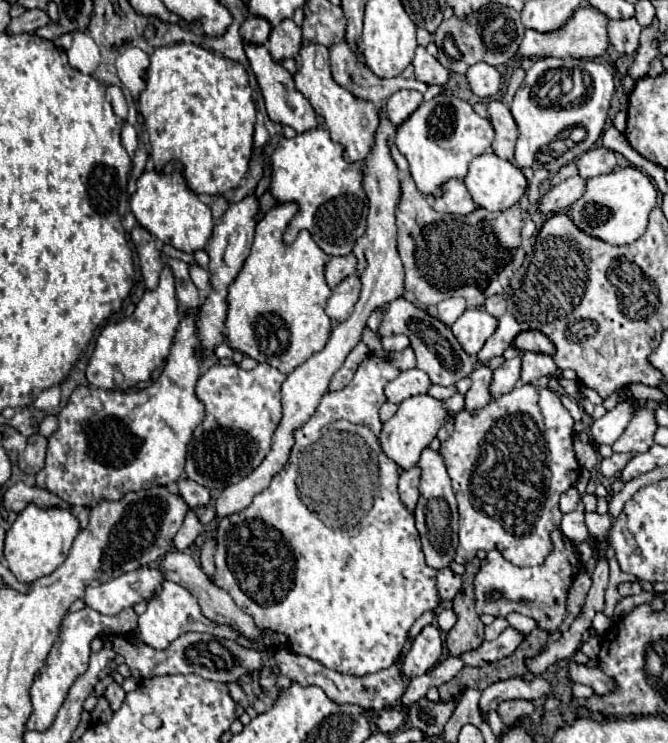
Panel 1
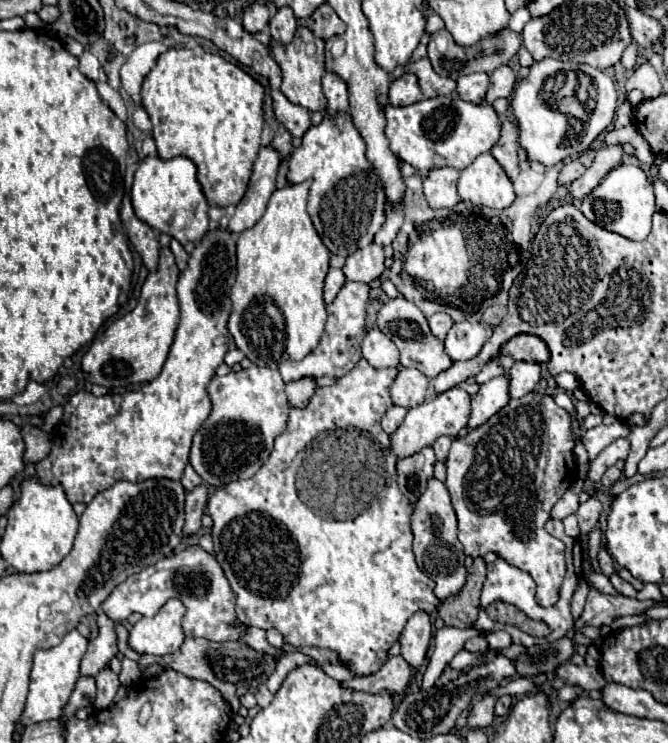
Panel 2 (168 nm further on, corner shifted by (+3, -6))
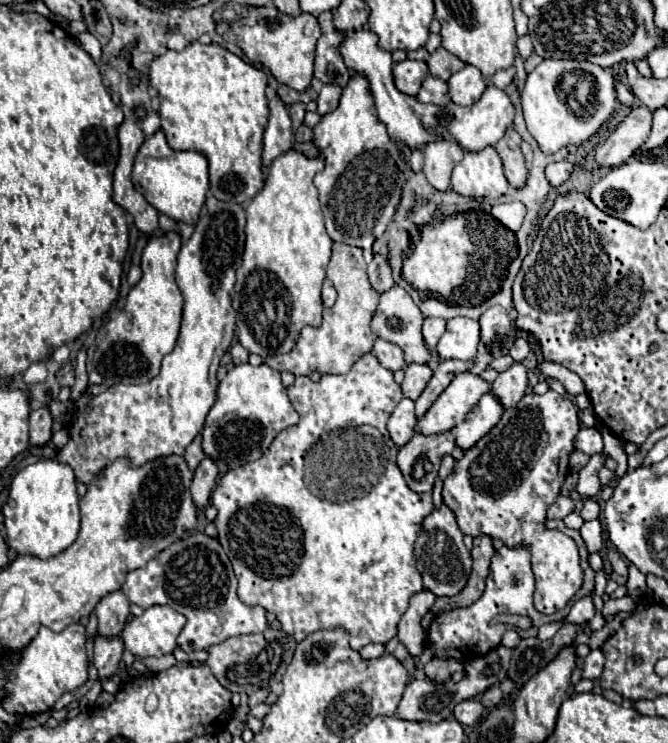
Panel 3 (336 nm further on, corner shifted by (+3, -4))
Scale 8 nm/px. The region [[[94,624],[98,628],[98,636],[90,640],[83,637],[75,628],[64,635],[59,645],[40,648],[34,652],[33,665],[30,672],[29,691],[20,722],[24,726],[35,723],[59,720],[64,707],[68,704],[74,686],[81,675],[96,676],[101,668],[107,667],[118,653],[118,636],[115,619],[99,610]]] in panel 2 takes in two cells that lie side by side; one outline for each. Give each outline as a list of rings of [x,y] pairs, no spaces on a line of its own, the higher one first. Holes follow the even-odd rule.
[[[99,610],[94,624],[98,628],[98,636],[90,640],[87,651],[81,661],[81,675],[96,676],[101,668],[107,667],[118,653],[118,636],[115,619]]]
[[[75,628],[64,635],[59,645],[40,648],[34,652],[28,696],[20,719],[24,726],[59,720],[72,696],[76,681],[81,677],[81,661],[87,651],[88,643],[89,639],[83,637],[81,632]]]

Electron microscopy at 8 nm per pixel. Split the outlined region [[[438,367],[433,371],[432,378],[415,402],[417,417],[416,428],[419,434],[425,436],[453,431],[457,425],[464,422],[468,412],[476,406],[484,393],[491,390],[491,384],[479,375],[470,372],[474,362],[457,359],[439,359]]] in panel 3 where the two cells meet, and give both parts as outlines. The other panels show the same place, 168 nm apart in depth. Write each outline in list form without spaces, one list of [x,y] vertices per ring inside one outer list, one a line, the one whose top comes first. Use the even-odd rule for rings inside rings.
[[[439,359],[438,367],[433,371],[432,378],[422,391],[420,397],[415,402],[415,414],[420,418],[426,414],[434,401],[438,399],[440,393],[450,385],[457,373],[470,372],[474,362],[461,361],[457,359]]]
[[[457,373],[426,414],[417,418],[415,430],[425,436],[453,431],[488,390],[491,384],[479,375]]]

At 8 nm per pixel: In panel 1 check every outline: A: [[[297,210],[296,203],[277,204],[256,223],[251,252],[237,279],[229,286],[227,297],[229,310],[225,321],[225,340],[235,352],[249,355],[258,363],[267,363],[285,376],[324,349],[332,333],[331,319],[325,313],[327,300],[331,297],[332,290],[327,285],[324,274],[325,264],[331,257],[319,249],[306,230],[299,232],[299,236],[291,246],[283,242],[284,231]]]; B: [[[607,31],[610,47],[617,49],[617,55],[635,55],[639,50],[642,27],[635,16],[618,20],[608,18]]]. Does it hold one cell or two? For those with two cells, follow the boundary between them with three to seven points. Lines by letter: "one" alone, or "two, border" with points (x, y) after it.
A: one
B: one

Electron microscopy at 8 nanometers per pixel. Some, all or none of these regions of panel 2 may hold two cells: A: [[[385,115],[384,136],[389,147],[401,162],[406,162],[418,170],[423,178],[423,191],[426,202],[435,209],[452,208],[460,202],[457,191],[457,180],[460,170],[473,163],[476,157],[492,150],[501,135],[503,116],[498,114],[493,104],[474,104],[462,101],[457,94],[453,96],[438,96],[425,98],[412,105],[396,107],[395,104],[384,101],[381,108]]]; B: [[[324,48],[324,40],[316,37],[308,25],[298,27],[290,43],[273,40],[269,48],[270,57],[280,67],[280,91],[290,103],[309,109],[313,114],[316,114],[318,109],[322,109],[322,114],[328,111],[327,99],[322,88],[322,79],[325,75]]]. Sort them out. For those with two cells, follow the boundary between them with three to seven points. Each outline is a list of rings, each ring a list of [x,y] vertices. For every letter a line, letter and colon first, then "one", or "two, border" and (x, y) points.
A: two, border (459, 170), (449, 165), (438, 166), (433, 167), (422, 177)
B: one

